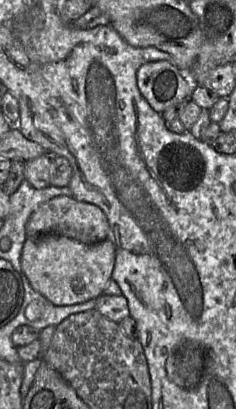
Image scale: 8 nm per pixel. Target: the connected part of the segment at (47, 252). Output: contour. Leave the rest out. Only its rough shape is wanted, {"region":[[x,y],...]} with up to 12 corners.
{"region":[[28,237],[21,269],[57,306],[100,297],[116,249]]}

